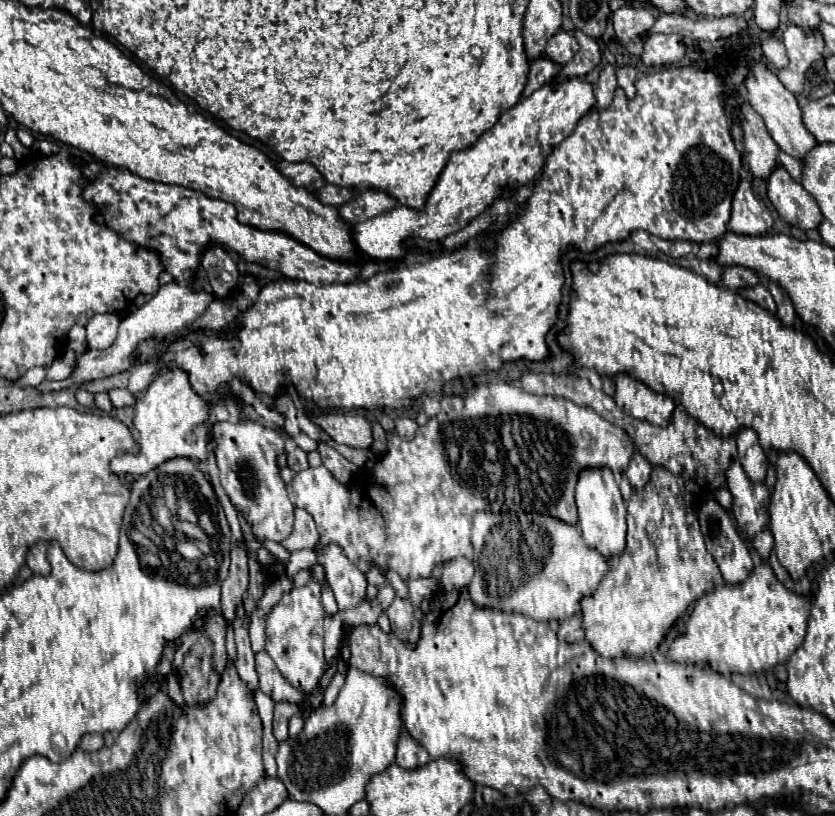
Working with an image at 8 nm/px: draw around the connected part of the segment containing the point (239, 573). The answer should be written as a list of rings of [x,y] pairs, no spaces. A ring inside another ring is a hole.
[[[234,546],[232,548],[232,564],[230,574],[222,584],[222,614],[228,622],[236,618],[236,608],[244,600],[249,585],[248,558],[244,548]]]

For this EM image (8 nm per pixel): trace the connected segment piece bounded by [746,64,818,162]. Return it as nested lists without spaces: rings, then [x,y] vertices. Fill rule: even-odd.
[[[756,64],[754,70],[748,74],[746,78],[746,88],[748,88],[748,104],[762,116],[770,136],[774,138],[774,142],[778,144],[778,148],[790,156],[794,156],[796,160],[806,158],[806,154],[818,144],[816,138],[810,134],[810,130],[804,126],[802,120],[802,110],[796,102],[796,96],[792,92],[788,92],[782,82],[776,78],[774,72],[770,72],[764,64]]]

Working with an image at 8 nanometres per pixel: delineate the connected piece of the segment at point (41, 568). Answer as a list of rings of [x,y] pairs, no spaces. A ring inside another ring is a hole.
[[[38,542],[34,544],[30,550],[28,550],[28,558],[26,558],[26,564],[28,568],[34,572],[34,574],[48,574],[50,570],[50,564],[46,560],[46,548],[48,544],[46,542]]]

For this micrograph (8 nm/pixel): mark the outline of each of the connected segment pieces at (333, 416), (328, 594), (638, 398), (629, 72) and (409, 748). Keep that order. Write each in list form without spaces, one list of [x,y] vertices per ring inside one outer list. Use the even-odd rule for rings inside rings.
[[[328,412],[316,418],[320,428],[338,444],[346,444],[352,448],[370,448],[372,438],[372,424],[358,414],[350,412]]]
[[[324,582],[324,586],[322,586],[322,606],[324,606],[326,614],[334,614],[334,612],[338,610],[336,600],[334,600],[334,594],[332,594],[332,588],[330,588],[326,582]]]
[[[618,374],[616,376],[616,396],[614,402],[632,418],[646,420],[654,426],[668,426],[672,412],[676,408],[674,400],[670,396],[658,394],[650,390],[640,380]]]
[[[626,64],[626,66],[622,66],[622,68],[616,70],[616,76],[618,76],[618,86],[624,88],[624,92],[628,94],[628,98],[632,98],[632,94],[636,94],[636,88],[634,88],[634,80],[638,76],[636,68],[630,66],[630,64]]]
[[[406,730],[400,732],[400,742],[398,742],[398,752],[396,752],[396,764],[406,768],[406,770],[412,770],[412,768],[418,768],[418,766],[424,766],[420,764],[420,754],[426,752],[416,740],[410,738],[410,734]]]

